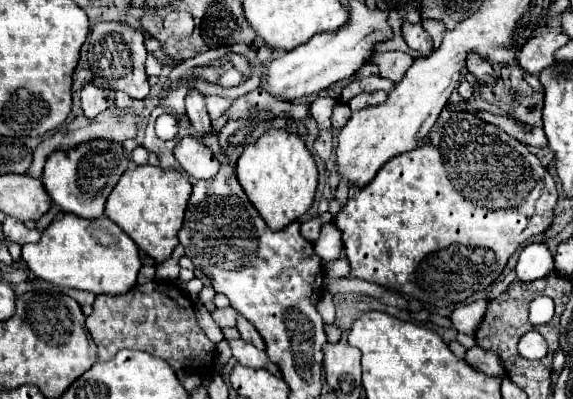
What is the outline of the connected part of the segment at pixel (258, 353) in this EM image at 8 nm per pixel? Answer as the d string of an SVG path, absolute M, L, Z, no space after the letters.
M242 338L228 340L228 344L230 344L230 348L232 348L234 358L236 358L238 362L242 362L242 364L248 364L248 366L252 366L252 368L264 368L264 364L268 362L268 356L266 356L262 350L250 346L250 344L244 342Z

